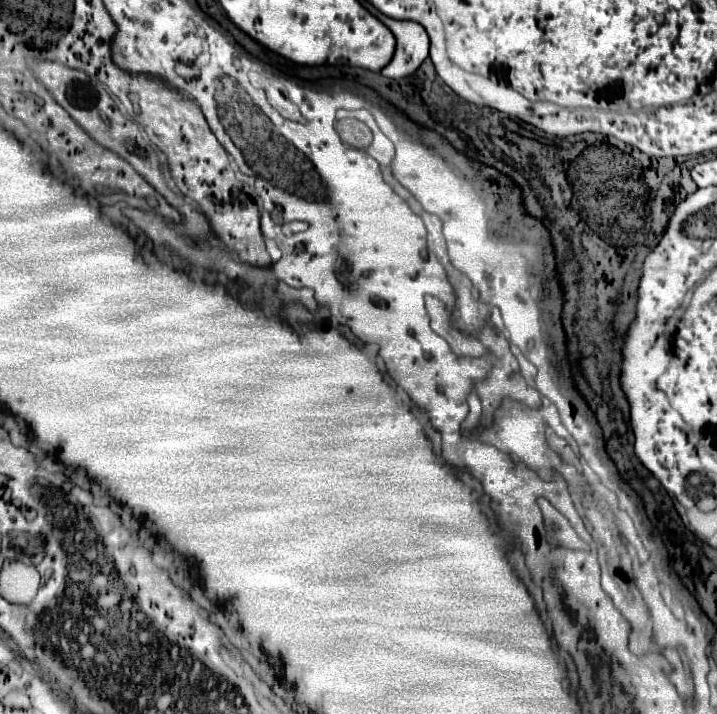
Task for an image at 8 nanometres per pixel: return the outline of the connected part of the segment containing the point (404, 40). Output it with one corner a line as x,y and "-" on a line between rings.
386,17
386,27
396,37
396,53
386,69
382,69
382,75
390,79
404,79
428,57
428,35
424,27
414,21
394,21

